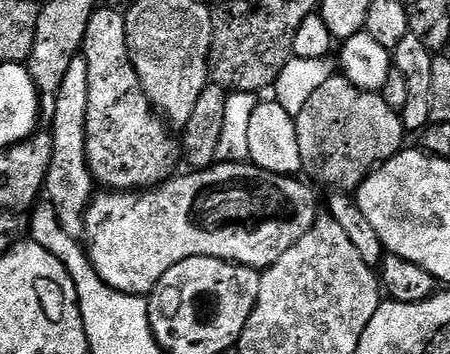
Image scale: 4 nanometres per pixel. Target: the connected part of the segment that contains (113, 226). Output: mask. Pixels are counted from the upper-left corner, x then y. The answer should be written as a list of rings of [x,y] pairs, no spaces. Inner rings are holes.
[[[216,162],[210,168],[191,170],[186,174],[188,176],[172,175],[170,180],[165,180],[154,190],[147,190],[142,194],[136,194],[131,190],[126,192],[103,190],[92,199],[90,206],[87,207],[87,213],[83,215],[85,251],[97,274],[113,290],[121,291],[126,295],[146,297],[157,286],[157,282],[161,282],[161,278],[165,278],[165,274],[169,274],[169,270],[173,266],[177,266],[177,262],[185,262],[189,258],[197,258],[198,256],[212,256],[230,264],[240,264],[246,268],[266,270],[271,268],[287,250],[293,250],[293,246],[297,246],[297,242],[301,242],[301,238],[305,238],[305,234],[316,222],[317,211],[315,212],[315,196],[311,193],[312,185],[310,183],[307,183],[308,185],[302,184],[299,178],[295,176],[282,176],[264,168],[256,168],[250,162]]]

